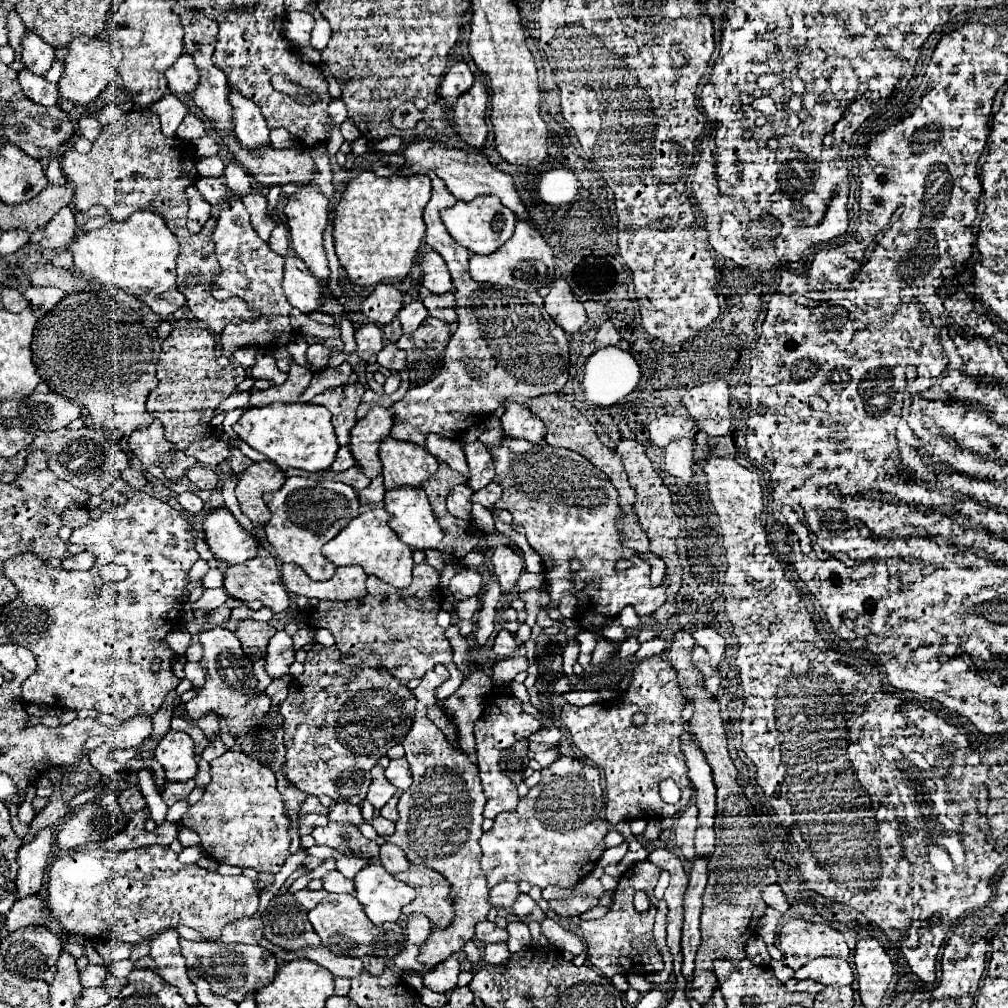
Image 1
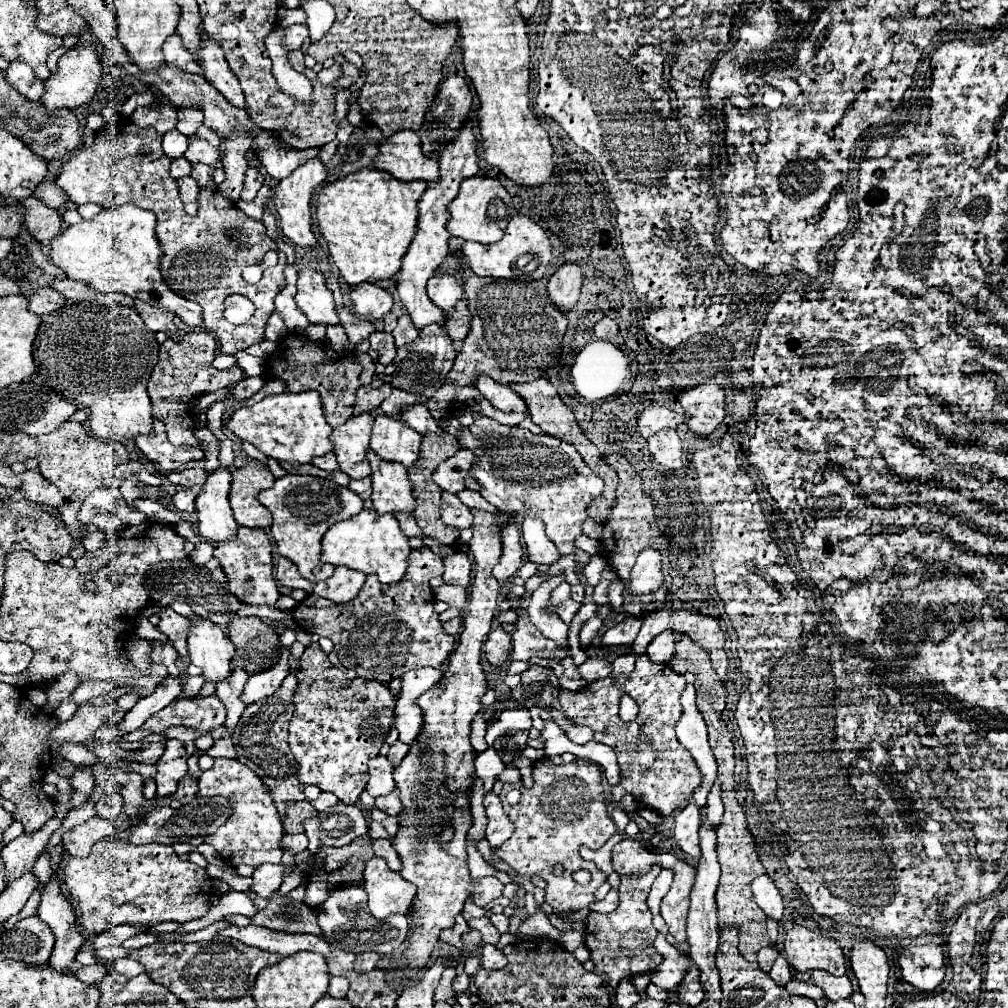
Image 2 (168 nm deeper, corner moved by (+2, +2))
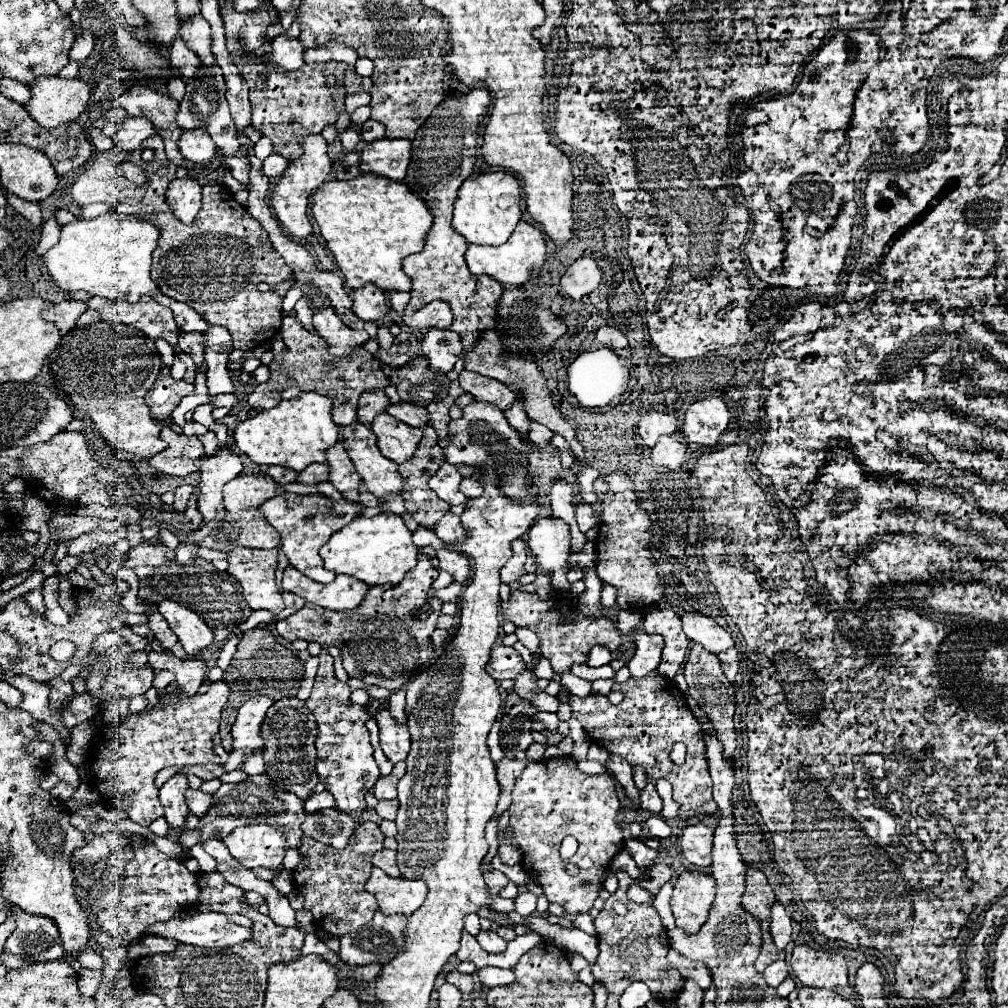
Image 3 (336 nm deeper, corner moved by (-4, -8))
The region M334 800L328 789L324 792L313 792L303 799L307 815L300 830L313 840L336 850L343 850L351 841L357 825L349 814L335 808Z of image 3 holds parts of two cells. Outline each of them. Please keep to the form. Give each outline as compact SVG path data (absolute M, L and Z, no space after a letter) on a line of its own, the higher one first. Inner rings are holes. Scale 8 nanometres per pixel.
M328 789L324 792L313 792L308 798L303 799L304 811L310 814L325 811L325 809L335 807L334 800L334 796Z
M333 807L321 812L307 813L300 830L313 840L336 850L343 850L351 841L356 827L356 821L349 814Z

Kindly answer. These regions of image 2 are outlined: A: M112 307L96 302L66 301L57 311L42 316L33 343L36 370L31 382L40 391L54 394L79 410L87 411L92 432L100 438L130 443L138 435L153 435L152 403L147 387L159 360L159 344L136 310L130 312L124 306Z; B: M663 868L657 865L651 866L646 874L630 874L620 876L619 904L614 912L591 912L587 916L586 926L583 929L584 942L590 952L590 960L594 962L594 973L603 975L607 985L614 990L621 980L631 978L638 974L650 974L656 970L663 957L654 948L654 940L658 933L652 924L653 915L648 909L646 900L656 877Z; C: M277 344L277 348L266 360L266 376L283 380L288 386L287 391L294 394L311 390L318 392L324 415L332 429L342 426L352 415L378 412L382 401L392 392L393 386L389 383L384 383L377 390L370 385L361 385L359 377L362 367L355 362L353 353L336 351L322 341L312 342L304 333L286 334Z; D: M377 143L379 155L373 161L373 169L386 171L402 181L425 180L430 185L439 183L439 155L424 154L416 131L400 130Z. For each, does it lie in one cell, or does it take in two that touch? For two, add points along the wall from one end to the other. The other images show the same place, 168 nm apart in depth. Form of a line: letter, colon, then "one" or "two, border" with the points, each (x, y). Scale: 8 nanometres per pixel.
A: one
B: one
C: two, border (361, 385), (355, 393), (352, 408), (353, 414)
D: one

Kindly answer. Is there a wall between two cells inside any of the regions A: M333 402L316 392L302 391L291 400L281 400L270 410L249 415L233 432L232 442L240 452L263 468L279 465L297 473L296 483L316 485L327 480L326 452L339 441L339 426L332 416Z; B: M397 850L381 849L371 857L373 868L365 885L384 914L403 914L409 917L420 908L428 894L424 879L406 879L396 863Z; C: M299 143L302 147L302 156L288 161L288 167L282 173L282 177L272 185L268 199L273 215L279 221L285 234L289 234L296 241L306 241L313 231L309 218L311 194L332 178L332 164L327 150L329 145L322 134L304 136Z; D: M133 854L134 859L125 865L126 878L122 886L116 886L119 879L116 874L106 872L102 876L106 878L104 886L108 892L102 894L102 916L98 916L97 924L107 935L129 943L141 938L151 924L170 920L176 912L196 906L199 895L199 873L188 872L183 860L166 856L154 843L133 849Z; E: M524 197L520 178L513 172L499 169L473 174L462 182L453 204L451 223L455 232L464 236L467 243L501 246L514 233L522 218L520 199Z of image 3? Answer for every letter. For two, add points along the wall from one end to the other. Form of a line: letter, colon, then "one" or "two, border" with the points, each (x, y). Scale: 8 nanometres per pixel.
A: two, border (324, 463), (312, 462), (297, 473)
B: two, border (373, 867), (377, 866), (392, 876), (400, 877)
C: one
D: one
E: one

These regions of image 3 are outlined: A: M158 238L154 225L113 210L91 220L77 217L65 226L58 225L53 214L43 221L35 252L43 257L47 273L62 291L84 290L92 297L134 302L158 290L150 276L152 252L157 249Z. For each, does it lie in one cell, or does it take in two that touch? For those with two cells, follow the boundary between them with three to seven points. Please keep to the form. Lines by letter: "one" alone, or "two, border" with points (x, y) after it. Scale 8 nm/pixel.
A: two, border (60, 226), (58, 240), (43, 256)

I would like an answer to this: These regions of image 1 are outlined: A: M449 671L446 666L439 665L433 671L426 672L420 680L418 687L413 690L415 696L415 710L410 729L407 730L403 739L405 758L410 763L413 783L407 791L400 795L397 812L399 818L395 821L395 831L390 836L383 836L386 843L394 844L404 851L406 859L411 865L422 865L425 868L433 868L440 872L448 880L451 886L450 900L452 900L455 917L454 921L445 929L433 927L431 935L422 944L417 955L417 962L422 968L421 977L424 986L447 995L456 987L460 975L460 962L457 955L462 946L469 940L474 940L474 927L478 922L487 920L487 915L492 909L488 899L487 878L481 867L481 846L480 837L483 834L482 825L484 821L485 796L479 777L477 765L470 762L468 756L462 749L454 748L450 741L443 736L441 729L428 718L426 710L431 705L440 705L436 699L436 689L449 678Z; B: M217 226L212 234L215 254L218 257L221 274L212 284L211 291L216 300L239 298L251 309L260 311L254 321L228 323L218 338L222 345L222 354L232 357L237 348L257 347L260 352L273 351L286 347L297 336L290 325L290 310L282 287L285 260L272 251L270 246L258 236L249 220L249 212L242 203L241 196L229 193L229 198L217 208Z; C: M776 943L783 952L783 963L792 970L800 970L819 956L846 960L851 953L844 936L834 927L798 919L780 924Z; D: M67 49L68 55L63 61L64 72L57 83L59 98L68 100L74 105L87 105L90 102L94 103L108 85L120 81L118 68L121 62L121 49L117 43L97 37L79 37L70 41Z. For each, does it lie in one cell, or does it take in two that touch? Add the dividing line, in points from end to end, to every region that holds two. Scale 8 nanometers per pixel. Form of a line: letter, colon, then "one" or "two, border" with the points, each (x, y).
A: two, border (456, 955), (452, 954), (444, 962), (432, 969), (422, 970)
B: one
C: one
D: one

